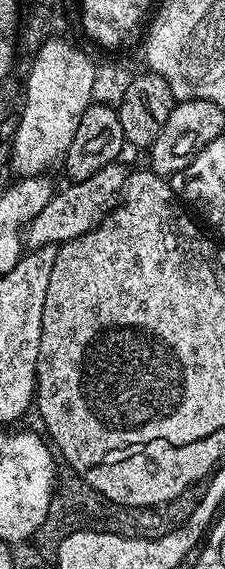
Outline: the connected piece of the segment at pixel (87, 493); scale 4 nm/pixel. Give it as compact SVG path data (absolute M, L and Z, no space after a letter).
M65 467L58 476L58 487L52 494L52 505L48 511L48 518L44 527L40 529L39 539L44 539L49 546L64 539L70 532L113 532L119 536L135 536L141 540L157 540L159 536L170 534L180 528L192 517L196 504L204 497L204 488L193 486L182 490L178 498L165 504L155 504L149 508L125 508L122 504L115 504L107 500L98 490L85 484L84 479L73 470Z

